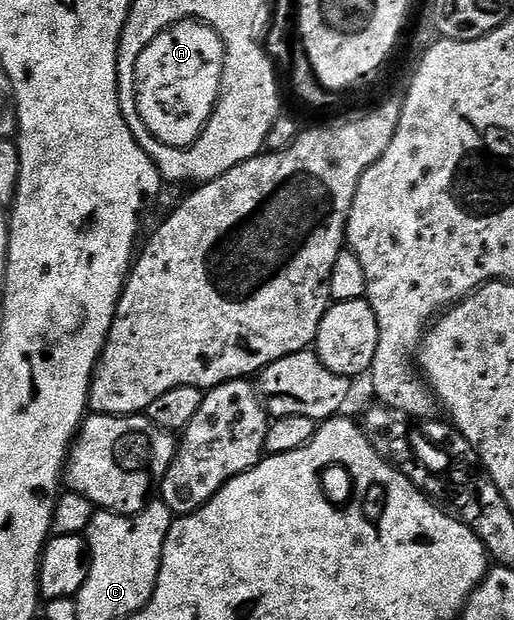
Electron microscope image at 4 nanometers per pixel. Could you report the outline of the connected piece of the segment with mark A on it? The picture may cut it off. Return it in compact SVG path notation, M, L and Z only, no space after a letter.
M181 24L166 36L153 39L153 43L145 51L141 51L135 68L137 115L141 115L150 134L150 144L167 149L175 147L175 153L187 153L189 145L203 135L203 129L219 101L222 74L223 60L222 53L219 53L219 41L207 29L199 28L198 25Z

